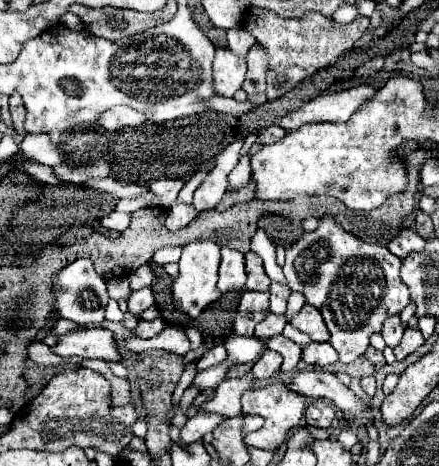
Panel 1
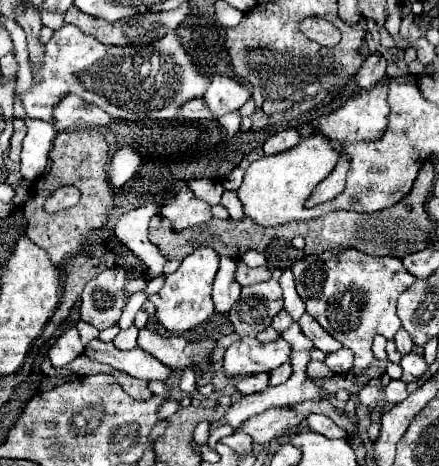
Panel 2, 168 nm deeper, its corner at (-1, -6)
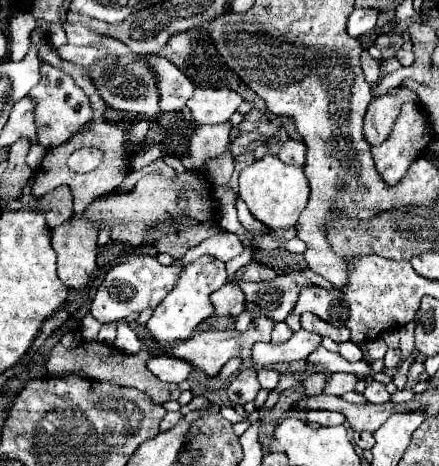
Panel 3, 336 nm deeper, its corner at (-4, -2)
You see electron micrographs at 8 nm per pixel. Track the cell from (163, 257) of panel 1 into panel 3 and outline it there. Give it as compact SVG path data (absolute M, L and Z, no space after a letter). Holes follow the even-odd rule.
M133 256L125 262L115 264L107 270L105 280L97 288L97 294L91 302L91 316L99 322L117 322L127 318L133 312L141 312L147 306L157 306L159 300L165 298L165 294L171 290L179 274L179 266L161 266L157 262L157 256Z

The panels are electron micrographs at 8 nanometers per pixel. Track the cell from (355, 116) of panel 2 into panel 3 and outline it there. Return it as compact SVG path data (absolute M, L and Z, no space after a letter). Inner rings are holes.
M391 88L387 94L375 98L367 106L367 114L365 114L365 126L363 126L365 140L371 146L377 146L383 140L387 140L399 112L401 112L401 104L407 100L415 100L415 98L417 98L417 94L409 88Z

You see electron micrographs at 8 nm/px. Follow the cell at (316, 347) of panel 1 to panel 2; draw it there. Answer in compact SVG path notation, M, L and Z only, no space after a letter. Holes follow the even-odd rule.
M340 348L338 352L328 354L324 362L326 362L326 364L330 366L330 370L334 370L334 372L348 372L348 370L354 368L354 354L352 354L352 350L348 350L348 348Z

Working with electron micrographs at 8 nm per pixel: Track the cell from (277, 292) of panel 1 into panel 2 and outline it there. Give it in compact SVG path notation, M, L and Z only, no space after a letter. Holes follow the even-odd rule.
M278 312L276 316L274 316L274 320L272 320L272 328L276 330L276 332L284 332L284 330L288 330L290 328L290 324L292 324L292 320L290 320L290 316L288 316L288 312Z

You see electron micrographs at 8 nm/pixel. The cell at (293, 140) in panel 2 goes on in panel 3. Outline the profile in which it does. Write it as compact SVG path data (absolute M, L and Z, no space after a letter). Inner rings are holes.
M285 140L277 146L277 158L287 162L287 164L295 164L295 166L305 166L305 144L297 142L297 140Z

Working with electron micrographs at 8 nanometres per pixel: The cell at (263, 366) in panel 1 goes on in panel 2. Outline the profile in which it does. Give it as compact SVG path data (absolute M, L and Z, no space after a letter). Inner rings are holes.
M260 374L260 376L244 376L242 380L236 382L236 392L240 396L248 396L248 394L256 394L262 392L264 388L268 388L268 374Z

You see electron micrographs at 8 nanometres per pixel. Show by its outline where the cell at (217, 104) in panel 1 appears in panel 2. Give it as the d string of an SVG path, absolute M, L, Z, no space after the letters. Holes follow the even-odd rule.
M192 98L192 100L184 102L184 104L178 108L178 114L180 114L182 118L188 118L188 120L212 118L212 114L208 114L208 108L204 108L202 98Z

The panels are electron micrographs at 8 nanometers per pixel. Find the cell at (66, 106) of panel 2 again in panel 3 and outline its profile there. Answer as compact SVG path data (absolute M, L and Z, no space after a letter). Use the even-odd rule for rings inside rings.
M41 64L41 80L31 88L29 96L37 102L35 106L35 126L39 132L39 142L45 148L53 148L75 136L85 124L91 122L93 108L87 94L73 82L73 78L51 64Z

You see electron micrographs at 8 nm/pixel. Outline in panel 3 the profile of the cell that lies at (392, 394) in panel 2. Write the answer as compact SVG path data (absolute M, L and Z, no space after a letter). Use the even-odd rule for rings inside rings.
M407 358L407 360L401 364L399 372L393 376L393 384L397 386L397 390L403 390L403 388L405 388L405 382L407 382L407 370L409 370L411 362L413 362L413 358Z

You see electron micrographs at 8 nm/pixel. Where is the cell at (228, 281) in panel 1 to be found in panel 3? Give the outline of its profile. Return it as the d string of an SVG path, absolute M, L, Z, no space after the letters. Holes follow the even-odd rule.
M227 282L223 288L211 294L211 304L215 306L217 316L239 316L243 312L245 296L239 286Z

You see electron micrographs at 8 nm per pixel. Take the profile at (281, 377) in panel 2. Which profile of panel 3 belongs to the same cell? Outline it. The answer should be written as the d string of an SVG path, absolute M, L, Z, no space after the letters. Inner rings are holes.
M259 368L257 376L259 376L261 386L267 388L267 390L275 390L277 384L279 384L279 372L273 370L273 368Z

